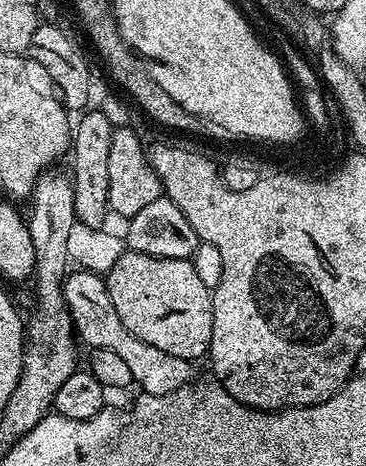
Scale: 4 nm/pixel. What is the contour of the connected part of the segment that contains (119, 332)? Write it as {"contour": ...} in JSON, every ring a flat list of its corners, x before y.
{"contour":[[74,269,65,275,63,296,70,316,73,318,73,328,76,337,82,343,89,345,90,351,107,348,117,353,131,371,134,383,139,387,141,394,163,396,167,392,175,392,179,388,190,385,194,381,194,363,187,358,170,356,152,344,143,344,139,336,127,332,123,320,115,313,115,304,111,304,111,292,107,292,104,277,95,271]]}

